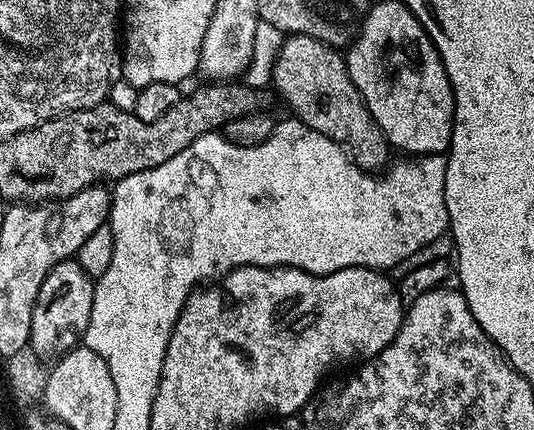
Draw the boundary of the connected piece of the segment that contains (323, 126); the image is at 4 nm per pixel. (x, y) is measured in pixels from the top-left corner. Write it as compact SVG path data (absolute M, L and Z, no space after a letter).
M291 35L282 45L280 54L271 66L270 80L276 83L285 100L292 106L291 115L300 120L306 126L318 130L318 134L326 134L336 144L339 144L345 152L351 156L352 161L359 168L369 174L379 173L379 168L388 160L390 145L384 131L374 122L370 110L364 101L364 95L354 86L354 82L348 73L348 65L345 57L340 56L335 47L330 44L323 44L309 36Z

